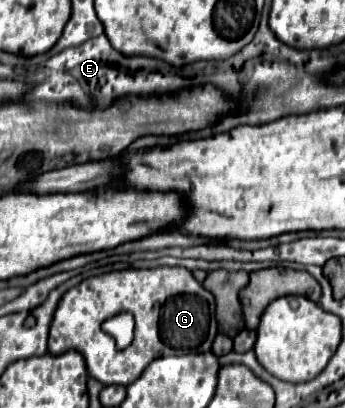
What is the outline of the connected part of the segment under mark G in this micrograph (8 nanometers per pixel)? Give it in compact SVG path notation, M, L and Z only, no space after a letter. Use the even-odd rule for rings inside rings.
M155 268L155 270L119 270L83 280L79 286L71 288L59 308L55 310L51 330L49 330L49 354L63 354L67 350L77 350L85 356L89 376L101 384L121 384L129 386L135 382L143 370L163 354L165 344L179 354L187 352L209 352L217 336L215 318L215 298L207 292L189 270L185 268ZM163 306L163 310L161 310ZM121 312L131 312L135 318L135 338L133 342L117 350L115 340L101 330L101 324ZM161 314L161 322L159 322Z

